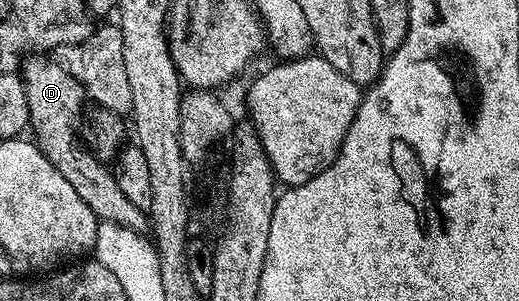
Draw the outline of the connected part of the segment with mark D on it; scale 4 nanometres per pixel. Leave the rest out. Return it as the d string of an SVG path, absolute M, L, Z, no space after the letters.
M33 55L24 62L23 68L20 70L19 76L25 82L25 94L27 95L27 107L29 108L29 125L31 126L32 136L35 143L41 149L41 153L55 167L55 171L59 171L59 175L63 175L63 179L67 179L67 183L71 183L71 187L78 192L79 197L83 199L83 203L91 208L93 214L98 220L119 223L128 229L135 230L136 233L144 234L150 228L148 214L141 208L135 207L127 195L119 188L119 183L115 183L113 178L113 170L106 162L100 161L96 155L89 150L80 140L73 141L73 136L78 136L79 129L76 129L77 120L81 117L81 108L87 105L85 89L76 81L73 76L65 70L62 65L58 65L56 61L45 55Z

